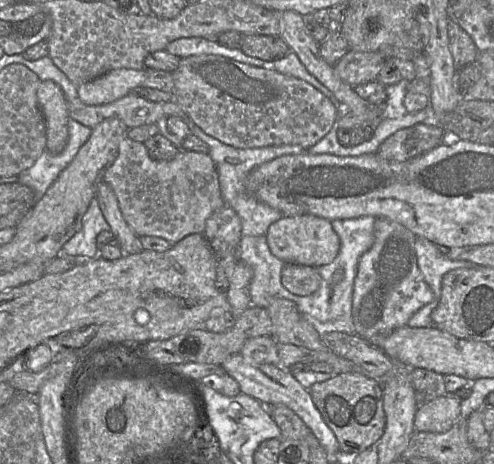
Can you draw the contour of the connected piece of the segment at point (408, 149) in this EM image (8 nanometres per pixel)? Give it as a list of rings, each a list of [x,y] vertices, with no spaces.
[[[418,123],[389,136],[376,154],[387,160],[405,161],[427,153],[447,140],[447,133],[438,124]]]

